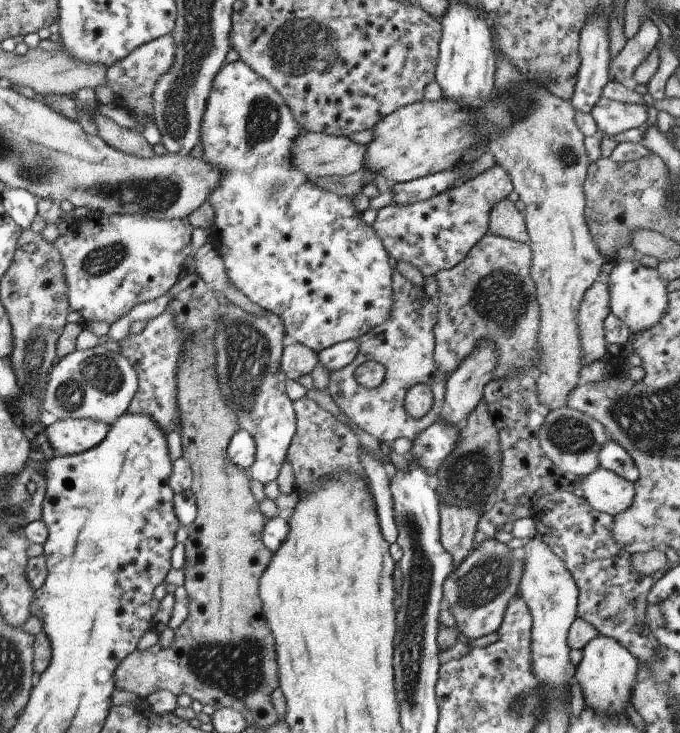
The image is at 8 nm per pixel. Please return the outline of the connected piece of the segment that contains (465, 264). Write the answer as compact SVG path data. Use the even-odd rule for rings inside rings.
M485 233L451 270L434 274L437 280L438 297L434 330L433 360L444 379L464 359L479 339L491 339L496 344L498 364L495 377L514 373L521 367L536 366L538 348L536 334L539 324L538 306L535 289L530 277L530 248L526 243L515 242L505 237Z

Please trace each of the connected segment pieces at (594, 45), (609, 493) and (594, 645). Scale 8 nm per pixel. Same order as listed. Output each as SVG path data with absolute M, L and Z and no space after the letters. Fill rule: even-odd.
M602 13L592 14L579 33L578 53L580 65L577 71L577 78L570 98L571 106L577 112L589 113L594 104L601 97L601 89L607 84L609 50L607 49L607 18Z
M597 467L582 480L583 498L600 513L614 517L632 505L634 486L632 482Z
M597 635L581 649L582 658L574 668L573 680L579 685L584 706L600 717L621 717L629 706L638 662L616 640Z

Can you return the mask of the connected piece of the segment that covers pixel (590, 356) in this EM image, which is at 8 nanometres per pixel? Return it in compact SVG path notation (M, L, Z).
M607 280L595 282L583 293L578 308L578 329L582 348L582 366L606 358L603 321L610 313Z

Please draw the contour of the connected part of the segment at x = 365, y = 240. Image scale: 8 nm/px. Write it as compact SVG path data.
M241 59L222 67L213 77L211 90L207 97L204 113L200 120L199 138L203 147L202 159L220 168L220 179L217 188L206 198L213 207L214 217L211 236L219 240L218 253L224 262L227 278L233 288L242 292L251 302L255 302L265 311L272 312L283 321L286 334L293 338L295 343L302 344L318 353L332 344L358 339L362 334L384 323L390 315L394 304L391 299L392 261L381 241L370 226L361 222L361 214L354 211L350 197L337 196L329 191L321 190L314 185L313 179L306 177L299 169L294 169L290 163L289 147L293 139L303 133L300 126L291 116L289 108L281 100L279 93L265 80L247 66Z

